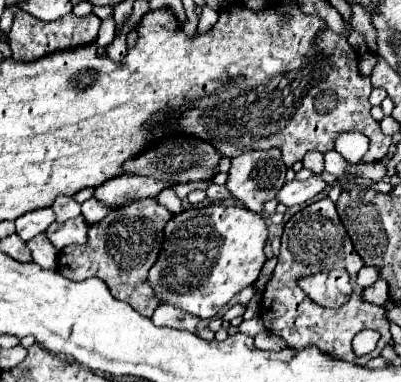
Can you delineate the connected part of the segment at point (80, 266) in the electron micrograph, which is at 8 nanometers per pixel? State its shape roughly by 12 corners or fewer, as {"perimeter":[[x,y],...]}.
{"perimeter":[[155,198],[111,210],[59,252],[69,280],[101,278],[151,318],[147,282],[173,214]]}

